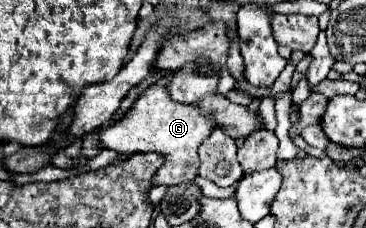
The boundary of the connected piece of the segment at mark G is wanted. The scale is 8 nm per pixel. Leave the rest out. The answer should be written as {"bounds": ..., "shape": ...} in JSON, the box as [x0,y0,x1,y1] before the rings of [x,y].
{"bounds":[97,74,213,186],"shape":[[[169,74],[163,76],[155,86],[149,86],[135,104],[127,110],[123,118],[97,130],[99,148],[115,150],[121,156],[137,154],[137,152],[155,152],[165,156],[161,170],[153,176],[153,186],[175,186],[181,182],[189,182],[197,176],[199,170],[199,144],[211,134],[213,120],[205,118],[195,104],[179,104],[169,98],[165,84],[169,82]]]}

